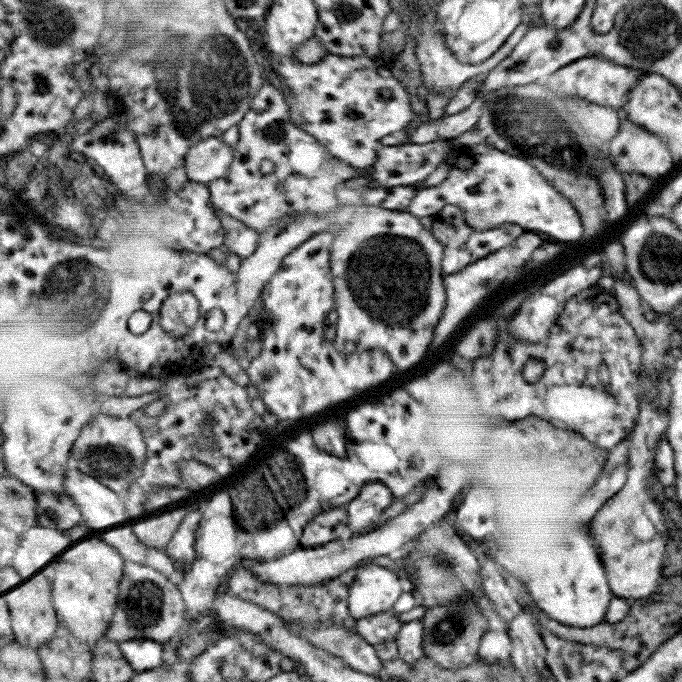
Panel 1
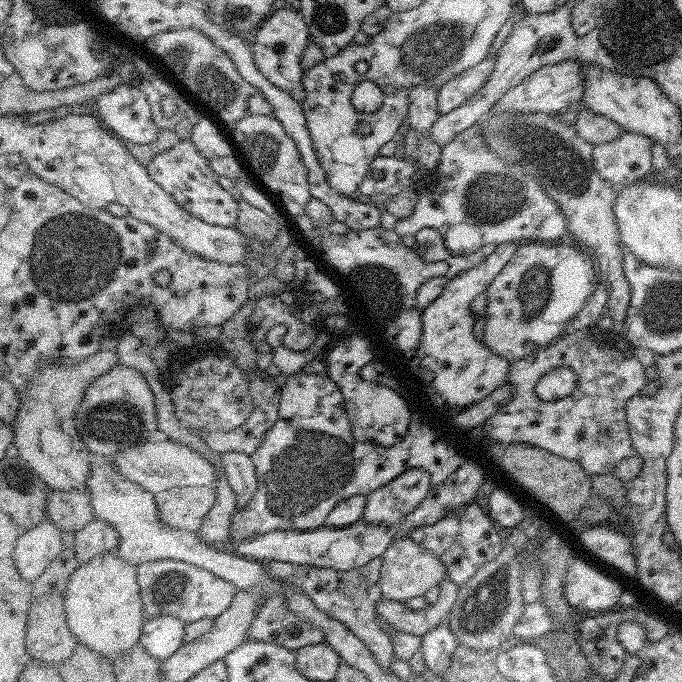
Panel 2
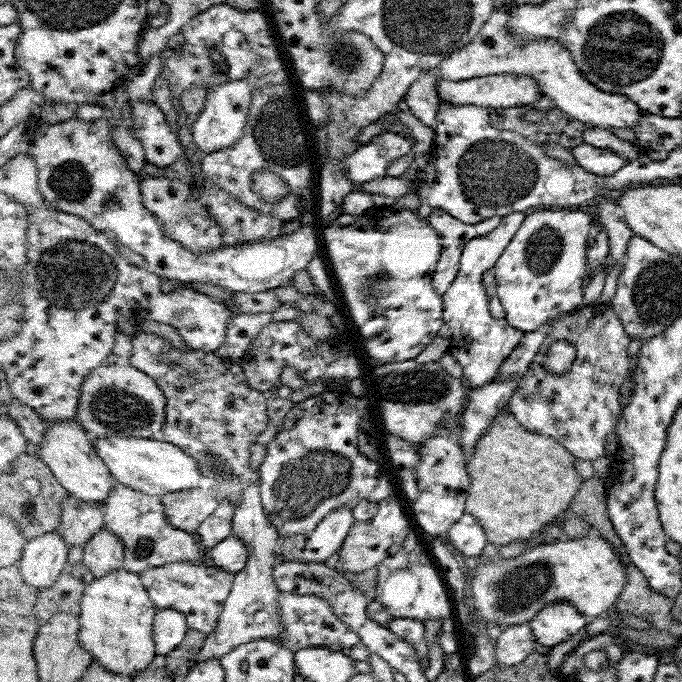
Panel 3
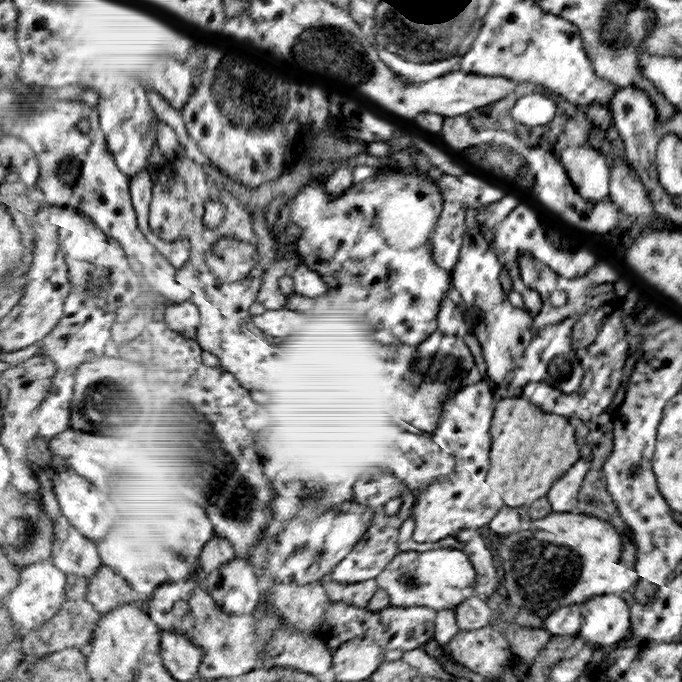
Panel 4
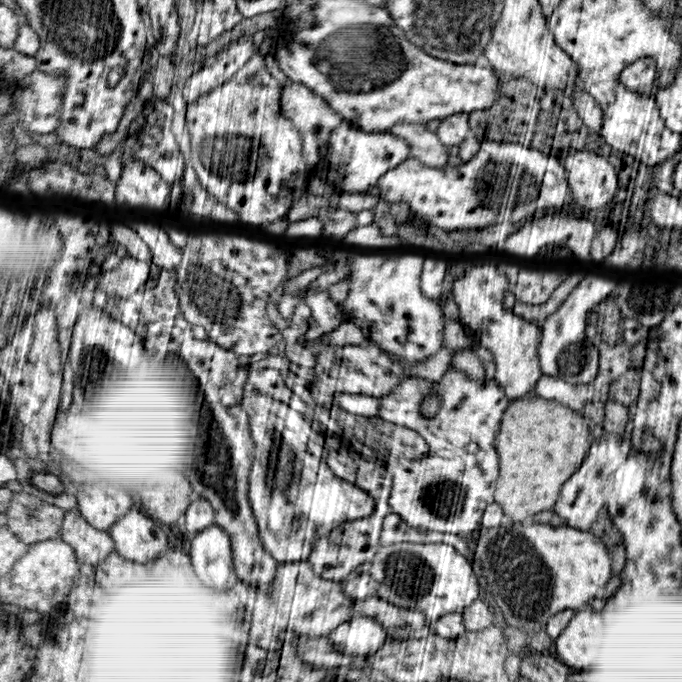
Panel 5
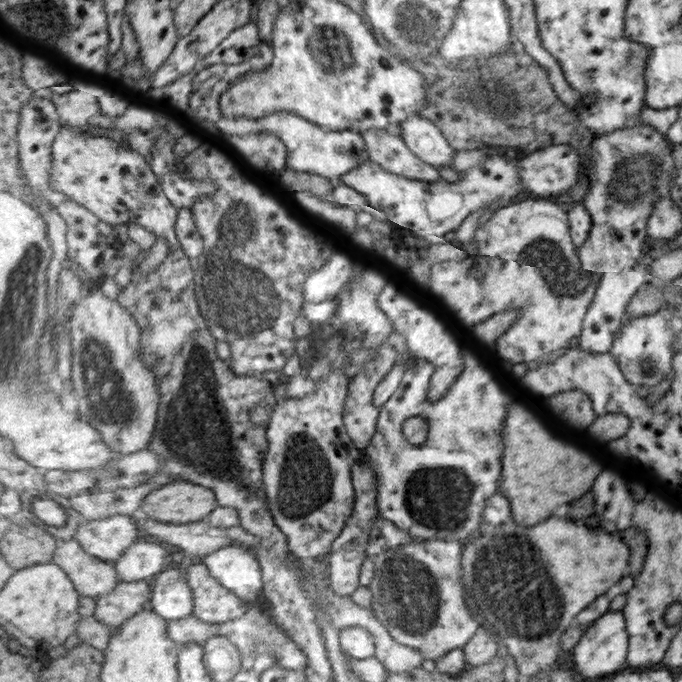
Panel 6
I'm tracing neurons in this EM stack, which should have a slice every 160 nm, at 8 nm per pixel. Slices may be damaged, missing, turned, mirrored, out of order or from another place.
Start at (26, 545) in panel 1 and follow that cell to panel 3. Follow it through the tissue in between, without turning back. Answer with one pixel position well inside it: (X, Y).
(44, 559)

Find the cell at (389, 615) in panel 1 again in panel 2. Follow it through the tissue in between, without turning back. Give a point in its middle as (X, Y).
(398, 615)

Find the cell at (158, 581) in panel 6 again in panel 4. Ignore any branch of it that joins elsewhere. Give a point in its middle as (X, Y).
(182, 658)

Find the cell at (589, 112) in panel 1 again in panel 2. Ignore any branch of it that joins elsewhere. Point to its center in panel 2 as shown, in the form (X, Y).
(591, 126)

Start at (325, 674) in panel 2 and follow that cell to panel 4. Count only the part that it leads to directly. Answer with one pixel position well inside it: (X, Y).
(355, 660)

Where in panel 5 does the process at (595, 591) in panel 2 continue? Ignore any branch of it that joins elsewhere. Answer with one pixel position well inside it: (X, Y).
(582, 645)

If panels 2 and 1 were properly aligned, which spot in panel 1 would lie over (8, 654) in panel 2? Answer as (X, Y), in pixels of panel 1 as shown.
(0, 656)

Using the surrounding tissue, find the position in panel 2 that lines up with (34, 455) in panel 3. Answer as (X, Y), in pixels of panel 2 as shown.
(25, 465)

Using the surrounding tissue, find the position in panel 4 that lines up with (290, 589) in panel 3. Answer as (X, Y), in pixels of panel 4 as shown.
(304, 610)

